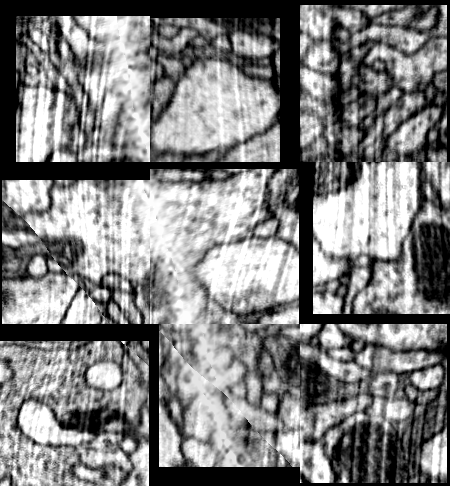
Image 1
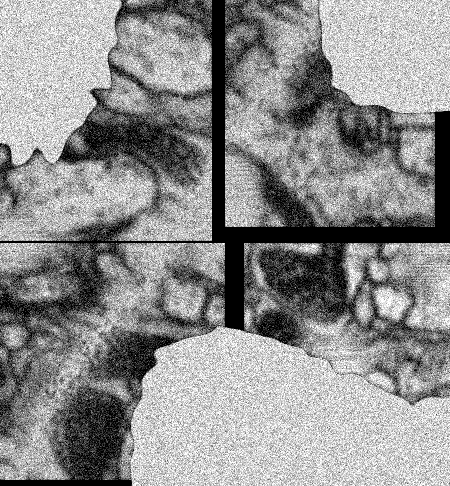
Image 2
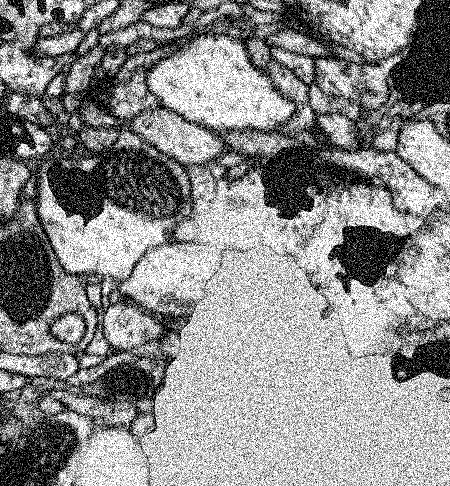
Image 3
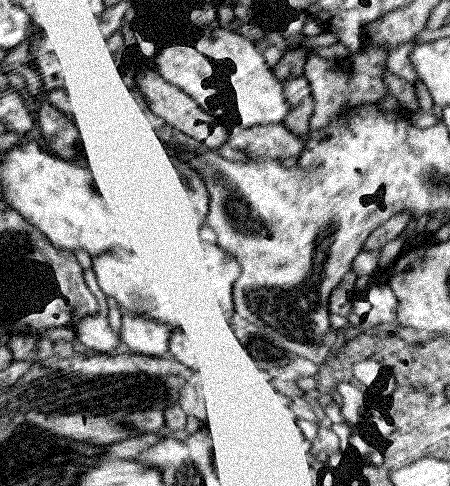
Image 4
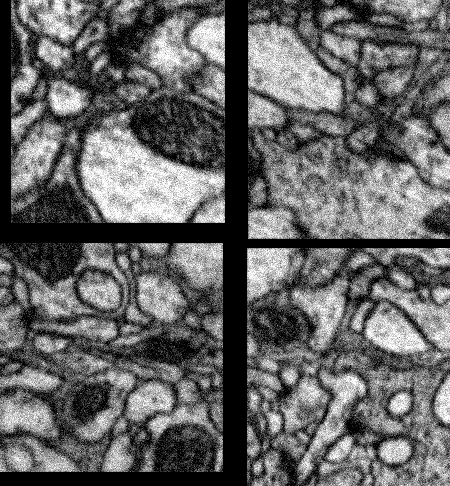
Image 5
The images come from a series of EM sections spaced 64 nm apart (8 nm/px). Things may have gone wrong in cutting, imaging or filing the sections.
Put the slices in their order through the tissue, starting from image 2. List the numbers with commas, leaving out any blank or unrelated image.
2, 4, 1, 3, 5

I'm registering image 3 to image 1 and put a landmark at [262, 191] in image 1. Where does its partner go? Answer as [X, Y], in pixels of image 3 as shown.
[189, 191]

